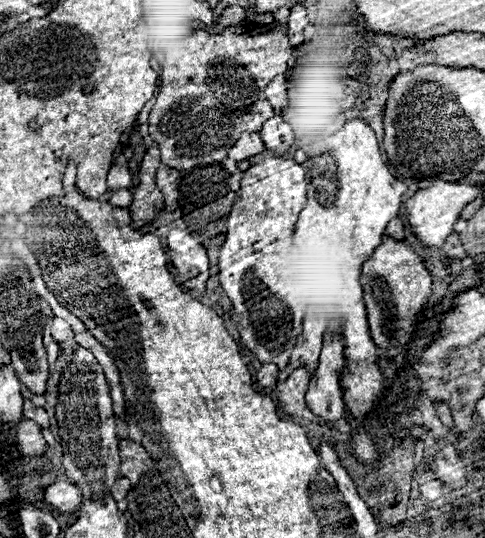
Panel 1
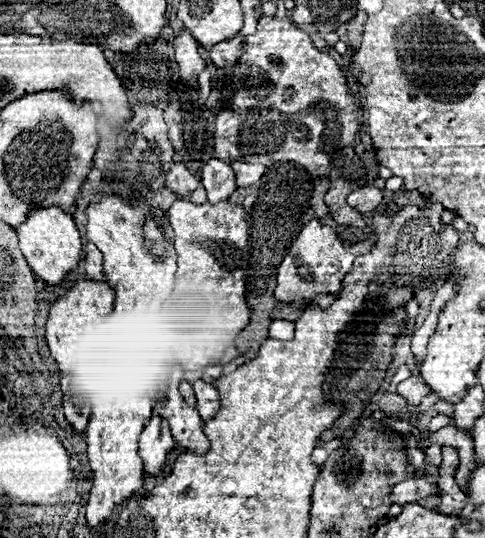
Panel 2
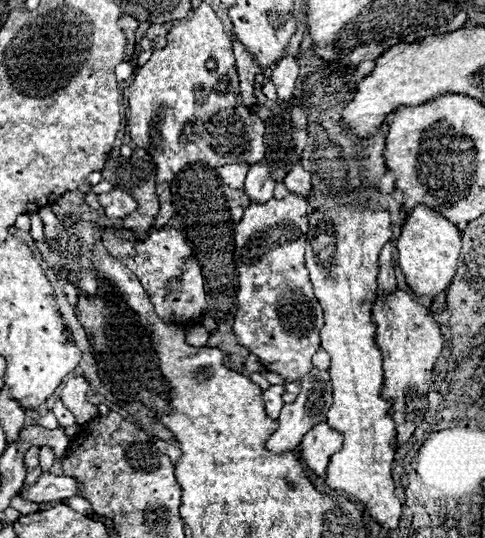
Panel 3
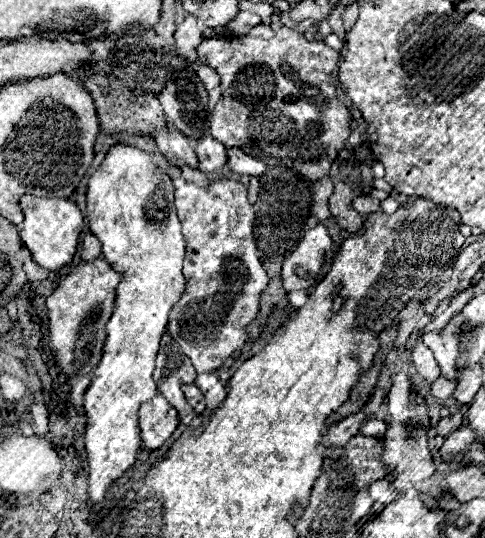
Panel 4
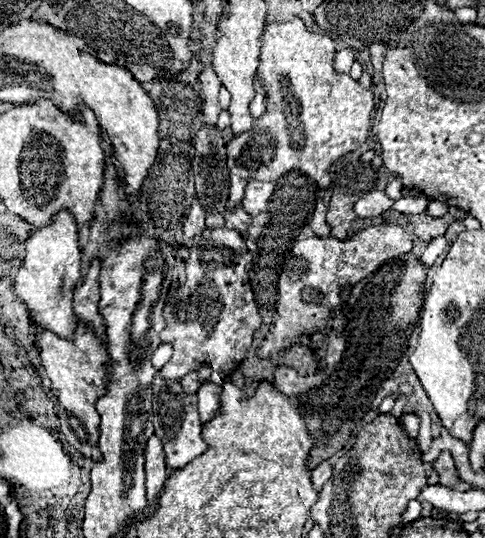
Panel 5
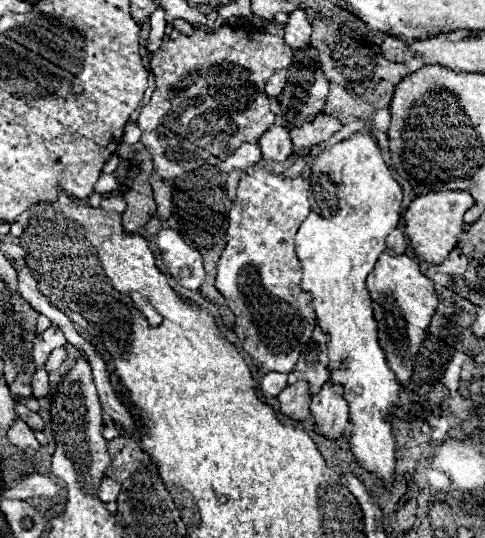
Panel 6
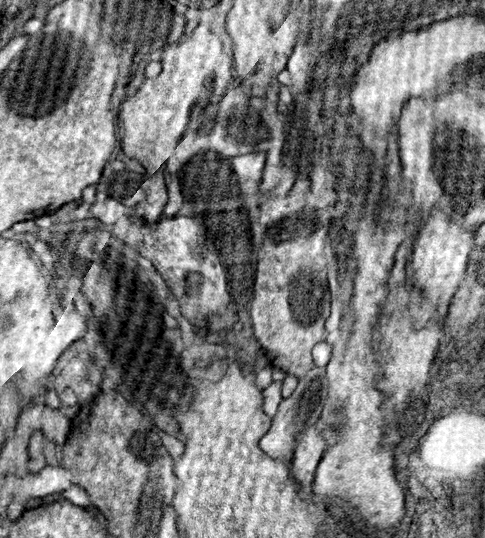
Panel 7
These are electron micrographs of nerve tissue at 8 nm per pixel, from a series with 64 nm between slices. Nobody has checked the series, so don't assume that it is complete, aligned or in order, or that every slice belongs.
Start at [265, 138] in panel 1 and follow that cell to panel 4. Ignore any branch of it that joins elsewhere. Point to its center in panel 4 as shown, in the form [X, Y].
[211, 156]

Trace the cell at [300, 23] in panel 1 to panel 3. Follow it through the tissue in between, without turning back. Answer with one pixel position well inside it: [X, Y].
[287, 69]

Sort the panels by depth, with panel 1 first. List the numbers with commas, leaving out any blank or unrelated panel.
1, 6, 4, 2, 3, 7, 5

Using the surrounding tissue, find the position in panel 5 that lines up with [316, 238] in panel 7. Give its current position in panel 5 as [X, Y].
[198, 262]

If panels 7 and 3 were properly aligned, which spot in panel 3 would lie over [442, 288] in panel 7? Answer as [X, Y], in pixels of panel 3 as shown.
[433, 293]

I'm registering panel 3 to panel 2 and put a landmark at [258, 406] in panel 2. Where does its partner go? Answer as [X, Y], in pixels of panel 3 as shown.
[224, 404]

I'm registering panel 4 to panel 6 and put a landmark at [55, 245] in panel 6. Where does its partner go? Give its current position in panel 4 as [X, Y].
[429, 245]

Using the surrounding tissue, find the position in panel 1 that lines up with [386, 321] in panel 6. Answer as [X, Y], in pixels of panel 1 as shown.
[380, 315]

